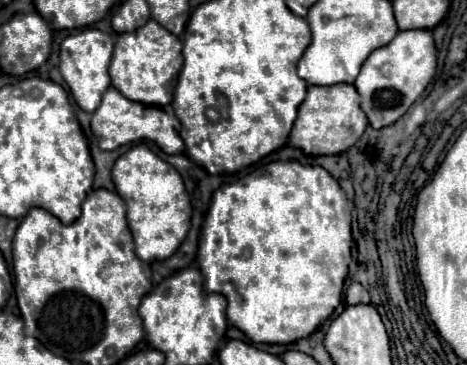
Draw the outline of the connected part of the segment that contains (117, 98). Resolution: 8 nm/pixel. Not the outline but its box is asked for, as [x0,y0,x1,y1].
[92,87,184,153]

